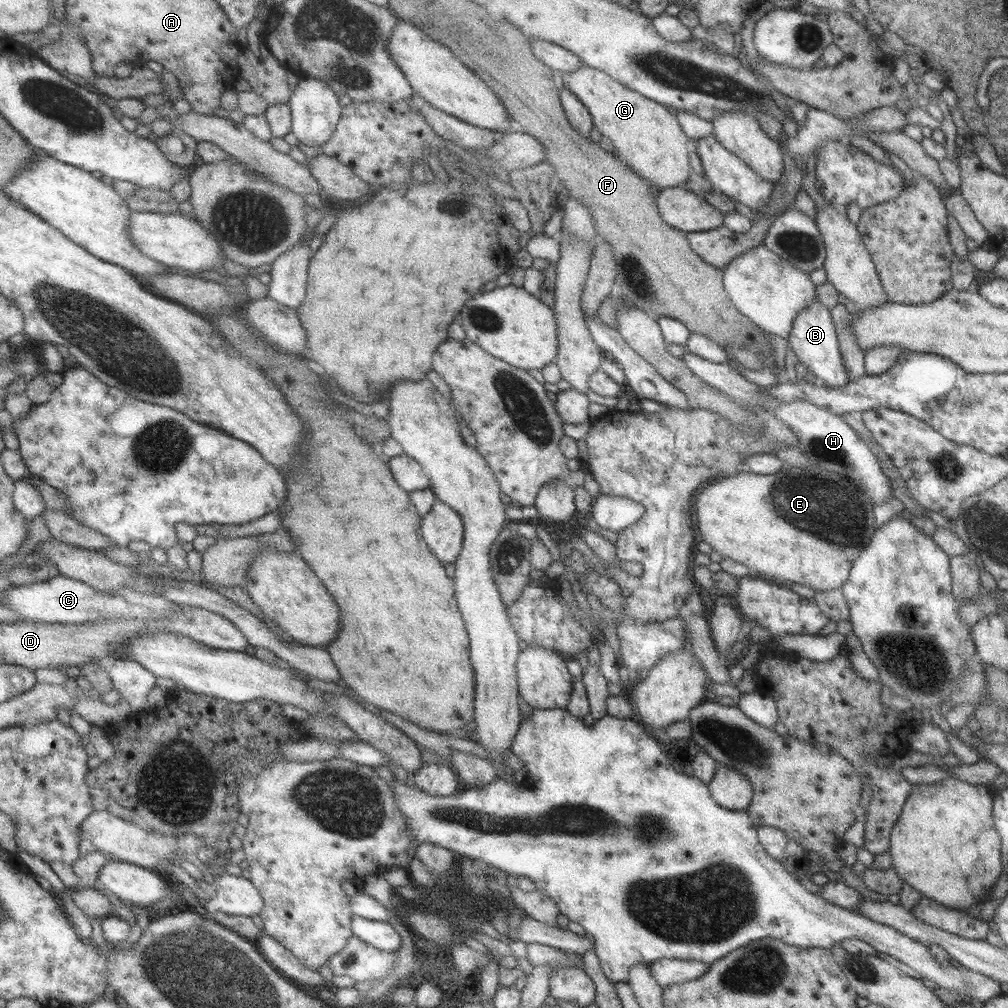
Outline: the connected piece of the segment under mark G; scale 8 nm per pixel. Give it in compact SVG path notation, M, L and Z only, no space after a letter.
M584 65L573 73L563 73L565 86L576 93L592 111L594 126L610 138L617 154L631 170L646 178L660 190L672 186L684 187L692 174L688 153L690 138L682 130L675 112L635 89L620 84L615 77L599 68Z

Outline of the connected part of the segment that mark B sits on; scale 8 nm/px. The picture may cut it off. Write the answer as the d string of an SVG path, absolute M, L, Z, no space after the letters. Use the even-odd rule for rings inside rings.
M817 298L807 307L802 308L797 317L794 317L788 340L798 360L817 377L820 377L824 385L840 388L849 383L835 320L832 318L831 310L827 309Z

